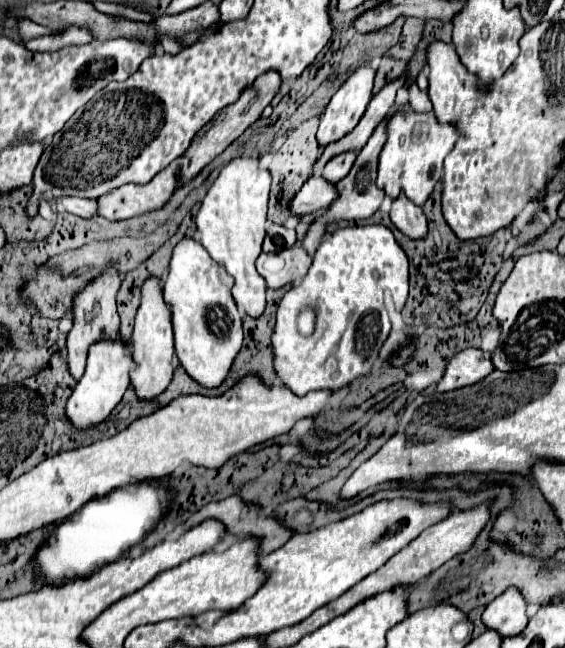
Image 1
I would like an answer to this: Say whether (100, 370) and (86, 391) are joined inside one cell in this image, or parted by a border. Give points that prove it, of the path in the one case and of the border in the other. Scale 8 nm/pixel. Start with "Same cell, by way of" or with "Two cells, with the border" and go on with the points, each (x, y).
Same cell, by way of (99, 383)

